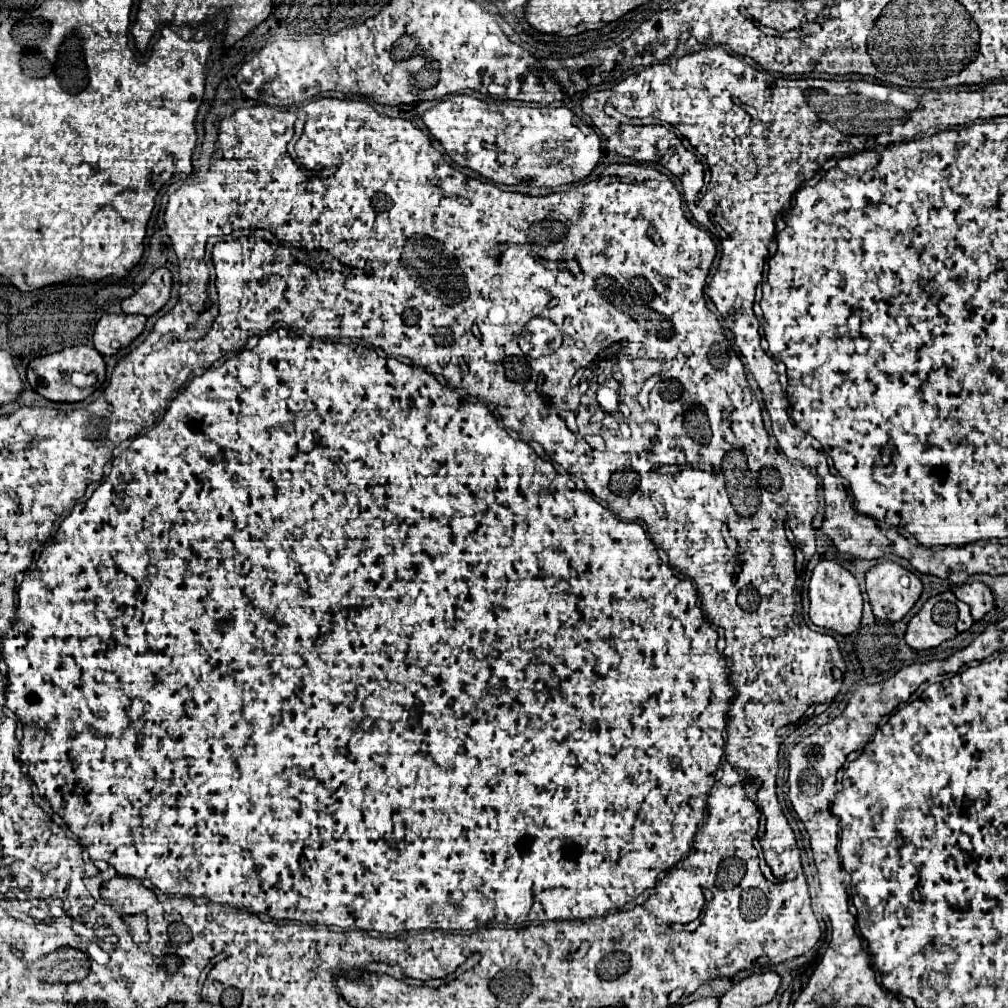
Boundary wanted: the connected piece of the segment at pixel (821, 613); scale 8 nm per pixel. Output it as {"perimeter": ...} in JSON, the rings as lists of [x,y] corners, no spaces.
{"perimeter":[[[821,560],[815,566],[811,582],[809,582],[809,600],[811,600],[809,618],[815,626],[829,628],[839,634],[851,634],[857,630],[861,622],[861,610],[863,610],[861,588],[859,588],[857,578],[847,568],[843,568],[839,562]]]}

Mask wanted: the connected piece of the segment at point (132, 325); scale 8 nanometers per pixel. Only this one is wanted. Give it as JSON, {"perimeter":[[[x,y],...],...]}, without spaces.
{"perimeter":[[[103,314],[95,326],[95,350],[103,356],[115,354],[119,348],[129,346],[145,326],[145,316],[131,314]]]}

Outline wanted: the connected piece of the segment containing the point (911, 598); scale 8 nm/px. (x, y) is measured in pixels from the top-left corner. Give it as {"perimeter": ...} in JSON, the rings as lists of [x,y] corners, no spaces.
{"perimeter":[[[881,562],[867,572],[867,596],[873,614],[883,620],[901,620],[921,596],[921,580],[897,562]]]}

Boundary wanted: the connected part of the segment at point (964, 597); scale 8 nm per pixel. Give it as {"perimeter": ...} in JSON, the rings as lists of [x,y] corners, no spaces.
{"perimeter":[[[979,580],[961,584],[959,588],[955,588],[955,596],[961,602],[969,604],[971,616],[975,620],[981,620],[993,608],[993,594],[991,594],[991,590],[989,590],[987,584],[979,582]]]}

